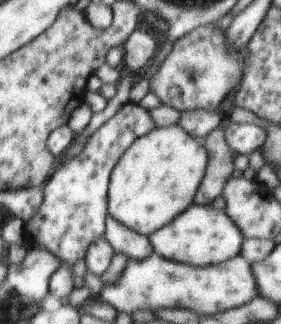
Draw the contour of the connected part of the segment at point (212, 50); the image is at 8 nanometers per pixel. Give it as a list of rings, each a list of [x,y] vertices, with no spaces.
[[[215,22],[199,26],[178,37],[171,51],[159,61],[156,72],[148,81],[151,95],[159,99],[157,104],[183,112],[189,109],[215,109],[217,103],[243,79],[243,59],[247,49],[229,49],[223,43],[225,29],[215,28]]]

